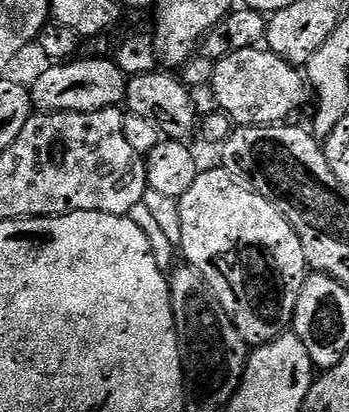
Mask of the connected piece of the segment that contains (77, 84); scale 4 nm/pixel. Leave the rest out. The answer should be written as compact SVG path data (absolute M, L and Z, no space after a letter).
M78 57L68 63L46 66L46 71L31 83L33 105L38 112L95 113L124 104L127 76L109 59Z

